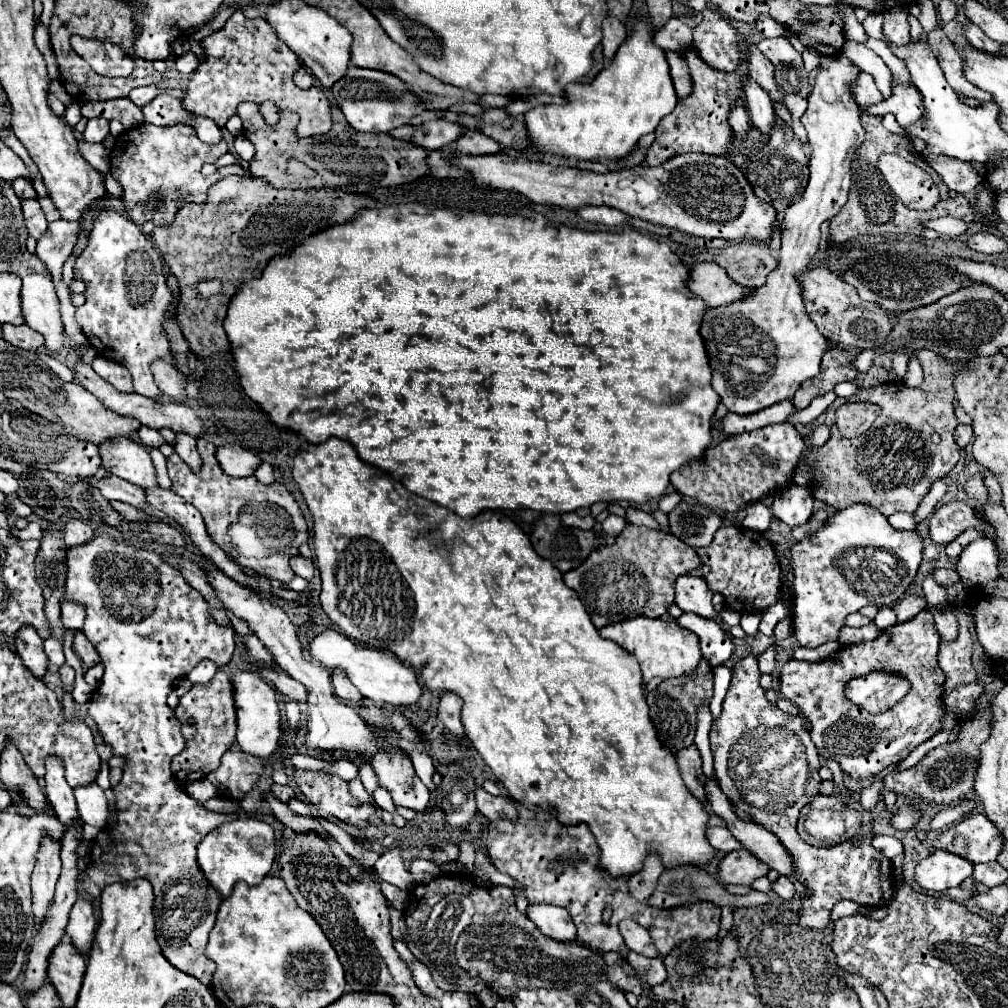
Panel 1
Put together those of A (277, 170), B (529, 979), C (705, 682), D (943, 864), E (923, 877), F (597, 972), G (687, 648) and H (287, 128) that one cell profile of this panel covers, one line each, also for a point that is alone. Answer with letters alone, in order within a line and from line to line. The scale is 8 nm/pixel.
A H
B F
C
D E
G

